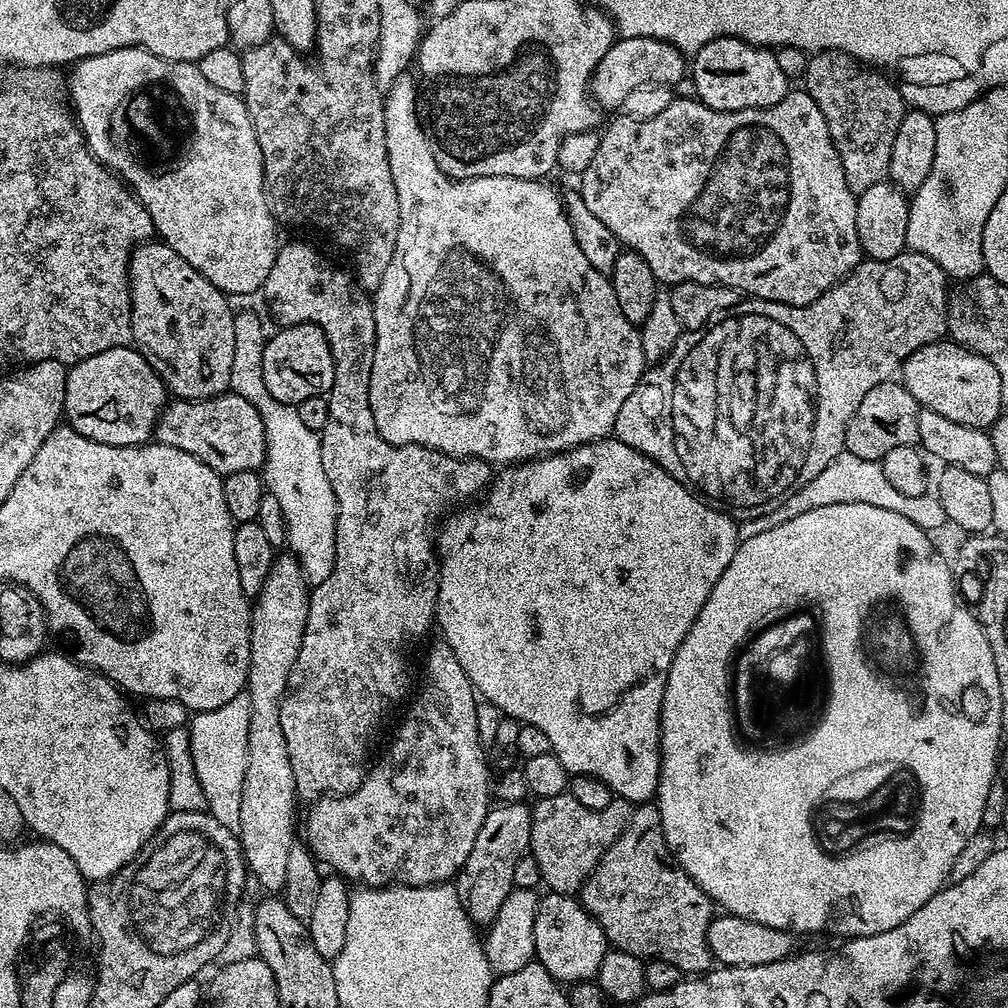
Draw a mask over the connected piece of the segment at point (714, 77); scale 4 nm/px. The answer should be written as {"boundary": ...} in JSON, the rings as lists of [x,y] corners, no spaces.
{"boundary":[[[733,36],[714,38],[706,42],[690,60],[690,80],[696,87],[695,99],[707,108],[723,112],[737,112],[747,108],[769,108],[790,91],[790,81],[778,66],[778,58],[771,48],[760,48]]]}

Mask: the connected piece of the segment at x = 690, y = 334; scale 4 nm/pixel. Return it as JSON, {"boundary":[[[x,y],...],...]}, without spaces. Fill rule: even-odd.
{"boundary":[[[698,330],[681,331],[678,342],[674,342],[674,346],[664,355],[664,359],[653,363],[645,371],[644,379],[638,382],[638,386],[634,386],[630,398],[626,398],[626,402],[622,402],[622,410],[618,410],[618,418],[612,427],[615,439],[638,450],[646,458],[658,462],[658,466],[662,466],[662,470],[666,470],[670,475],[673,476],[675,472],[678,472],[678,478],[682,476],[684,470],[682,470],[680,460],[676,458],[678,452],[672,446],[670,430],[668,430],[670,382],[672,382],[672,374],[676,370],[678,360],[684,356],[684,348],[690,346],[690,342],[694,342],[696,338],[698,338]],[[676,466],[680,466],[680,468],[676,468]]]}

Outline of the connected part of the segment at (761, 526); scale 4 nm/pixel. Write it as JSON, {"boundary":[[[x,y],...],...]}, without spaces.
{"boundary":[[[842,451],[838,454],[838,458],[834,458],[834,462],[830,462],[830,466],[826,466],[826,470],[822,470],[822,474],[810,478],[810,482],[806,482],[806,486],[801,491],[787,496],[778,507],[773,508],[770,514],[739,521],[740,538],[741,540],[755,538],[758,534],[762,534],[762,530],[774,530],[774,526],[790,518],[798,518],[798,514],[806,514],[806,510],[819,510],[822,506],[835,504],[865,504],[878,506],[881,510],[894,510],[894,514],[902,514],[902,518],[910,518],[914,526],[924,529],[929,534],[935,533],[935,528],[946,524],[939,496],[902,494],[886,479],[886,474],[879,462],[863,460],[854,454]]]}

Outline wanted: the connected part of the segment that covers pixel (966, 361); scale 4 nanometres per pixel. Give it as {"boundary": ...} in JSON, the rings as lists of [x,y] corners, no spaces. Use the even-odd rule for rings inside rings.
{"boundary":[[[951,339],[935,340],[910,354],[902,365],[902,383],[918,401],[921,409],[929,408],[950,422],[962,422],[962,426],[991,429],[992,423],[1005,411],[1002,402],[1002,378],[994,370],[994,362],[982,358]]]}

